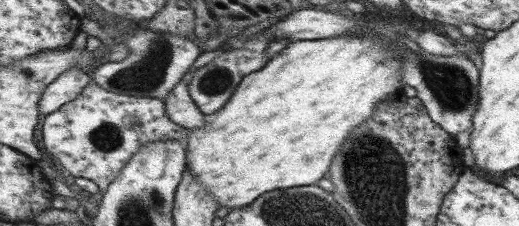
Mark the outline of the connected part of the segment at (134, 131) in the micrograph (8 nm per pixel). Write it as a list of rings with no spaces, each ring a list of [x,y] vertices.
[[[89,81],[76,99],[60,106],[57,112],[45,117],[43,124],[43,139],[50,153],[60,160],[60,165],[70,171],[70,175],[86,177],[98,185],[100,192],[106,191],[108,184],[112,183],[116,176],[121,175],[124,167],[131,163],[132,157],[144,144],[156,140],[178,140],[180,143],[188,143],[191,131],[171,120],[167,113],[166,103],[158,98],[129,96],[117,94],[106,90],[103,86]]]

